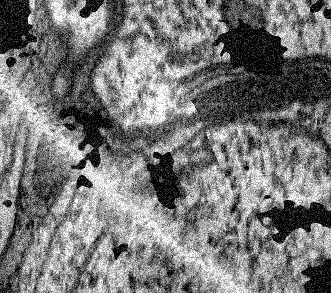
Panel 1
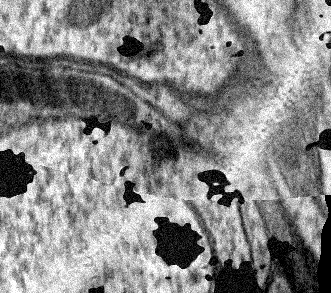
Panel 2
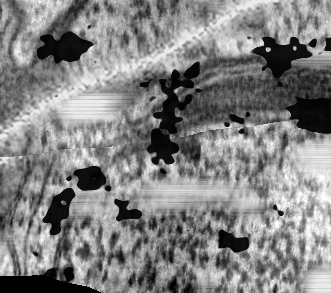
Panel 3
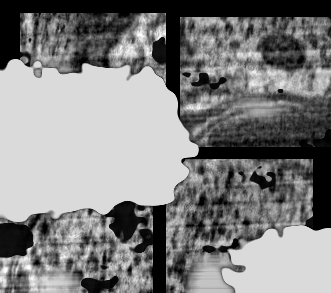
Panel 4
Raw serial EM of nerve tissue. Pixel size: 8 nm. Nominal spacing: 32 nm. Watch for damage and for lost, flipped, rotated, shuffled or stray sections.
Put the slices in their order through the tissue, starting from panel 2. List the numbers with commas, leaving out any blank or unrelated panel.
2, 3, 1, 4

